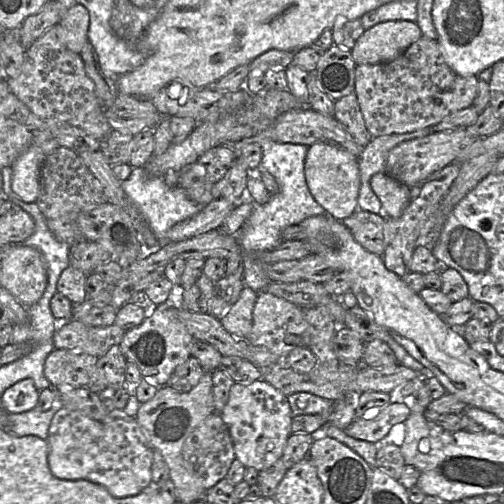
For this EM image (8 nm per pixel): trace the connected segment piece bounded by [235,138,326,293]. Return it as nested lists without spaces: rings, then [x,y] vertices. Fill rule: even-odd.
[[[267,138],[261,139],[257,144],[262,149],[259,168],[267,170],[275,178],[279,191],[271,195],[265,204],[254,204],[249,217],[235,236],[244,252],[244,285],[259,293],[264,291],[271,280],[266,273],[264,262],[257,255],[278,246],[282,242],[281,232],[286,227],[297,225],[312,216],[324,215],[326,211],[314,199],[306,183],[304,161],[308,146],[280,143]]]

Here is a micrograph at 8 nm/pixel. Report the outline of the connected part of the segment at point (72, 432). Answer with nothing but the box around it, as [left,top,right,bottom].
[48,407,153,498]

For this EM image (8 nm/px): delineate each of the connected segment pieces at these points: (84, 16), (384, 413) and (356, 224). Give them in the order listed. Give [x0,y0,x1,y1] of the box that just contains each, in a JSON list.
[[57,3,89,54],[344,398,411,442],[343,209,387,256]]

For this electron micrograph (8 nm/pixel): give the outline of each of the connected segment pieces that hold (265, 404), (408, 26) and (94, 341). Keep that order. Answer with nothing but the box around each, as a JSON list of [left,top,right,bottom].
[[220,379,293,471],[351,20,422,65],[53,319,125,357]]

